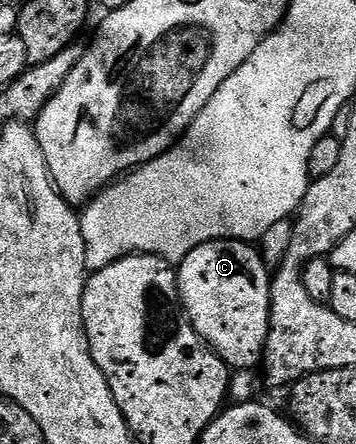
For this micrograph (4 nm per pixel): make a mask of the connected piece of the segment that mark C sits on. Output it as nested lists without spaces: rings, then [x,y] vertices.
[[[214,239],[212,243],[200,243],[191,249],[176,268],[181,305],[189,315],[191,325],[233,371],[251,371],[262,362],[269,332],[271,271],[265,268],[260,253],[253,247],[256,246],[239,239]]]

